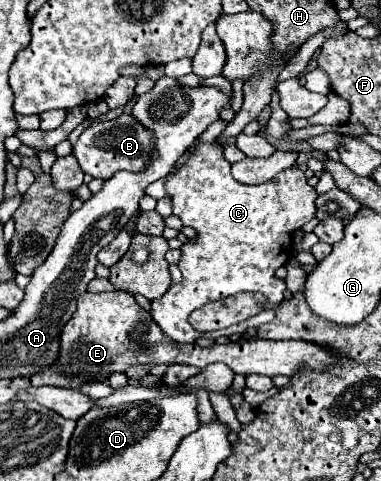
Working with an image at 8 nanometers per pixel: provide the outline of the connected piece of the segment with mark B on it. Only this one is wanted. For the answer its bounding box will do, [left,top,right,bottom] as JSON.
[73,113,153,179]

